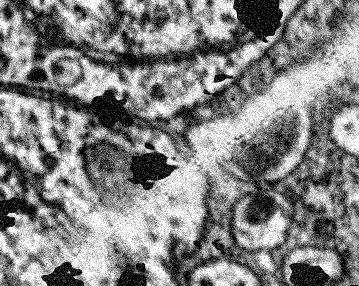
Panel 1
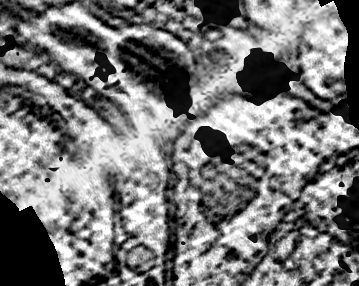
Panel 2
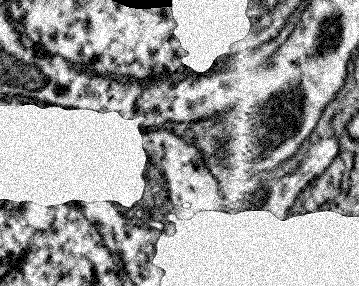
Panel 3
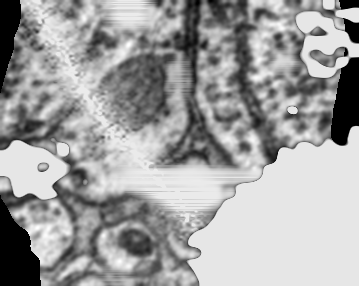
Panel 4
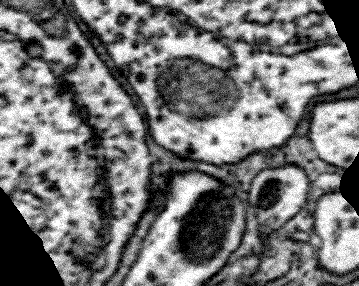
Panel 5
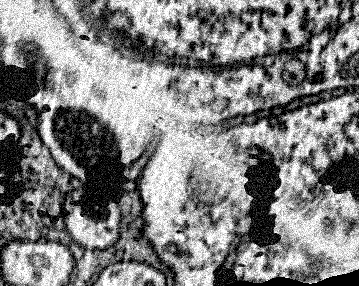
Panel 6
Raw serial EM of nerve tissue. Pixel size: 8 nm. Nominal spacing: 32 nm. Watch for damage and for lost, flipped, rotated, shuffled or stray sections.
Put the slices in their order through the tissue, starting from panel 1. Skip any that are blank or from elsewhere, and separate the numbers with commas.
1, 2, 6, 4, 5, 3

